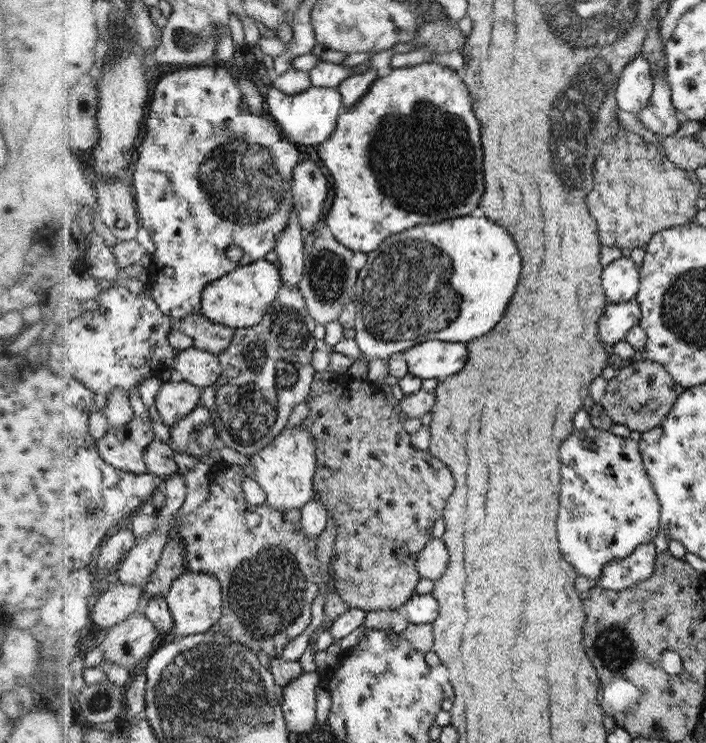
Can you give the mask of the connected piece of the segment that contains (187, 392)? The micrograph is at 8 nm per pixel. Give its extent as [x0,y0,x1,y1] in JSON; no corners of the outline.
[156,381,202,428]

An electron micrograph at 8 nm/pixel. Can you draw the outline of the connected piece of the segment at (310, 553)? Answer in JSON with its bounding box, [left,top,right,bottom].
[178,465,322,658]

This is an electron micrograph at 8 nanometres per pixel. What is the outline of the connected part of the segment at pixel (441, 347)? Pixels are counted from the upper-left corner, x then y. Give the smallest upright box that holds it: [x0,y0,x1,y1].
[403,340,470,380]

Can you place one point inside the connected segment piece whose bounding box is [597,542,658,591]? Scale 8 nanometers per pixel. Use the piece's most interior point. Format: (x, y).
(625, 573)

